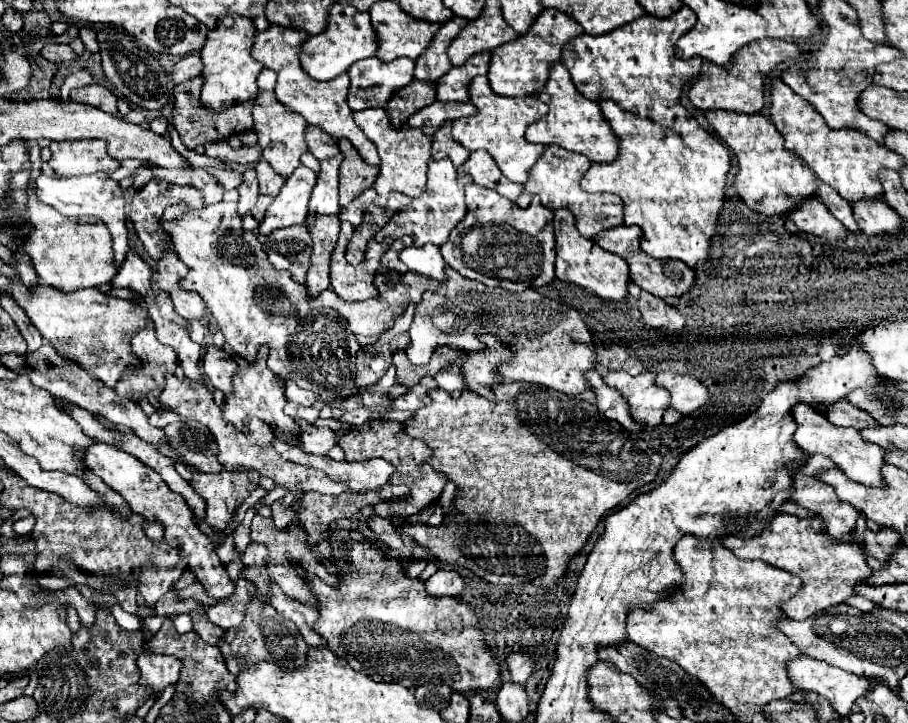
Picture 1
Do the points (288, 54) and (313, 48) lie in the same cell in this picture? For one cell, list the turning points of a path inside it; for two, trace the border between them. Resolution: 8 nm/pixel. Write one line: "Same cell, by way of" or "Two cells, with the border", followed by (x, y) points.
Two cells, with the border (311, 36), (302, 45), (300, 55), (302, 69), (310, 77), (316, 79), (316, 81), (323, 82), (347, 74)

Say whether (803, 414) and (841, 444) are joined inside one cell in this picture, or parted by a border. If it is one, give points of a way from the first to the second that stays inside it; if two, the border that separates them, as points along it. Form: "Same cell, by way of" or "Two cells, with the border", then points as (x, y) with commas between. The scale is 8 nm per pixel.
Same cell, by way of (825, 425)

